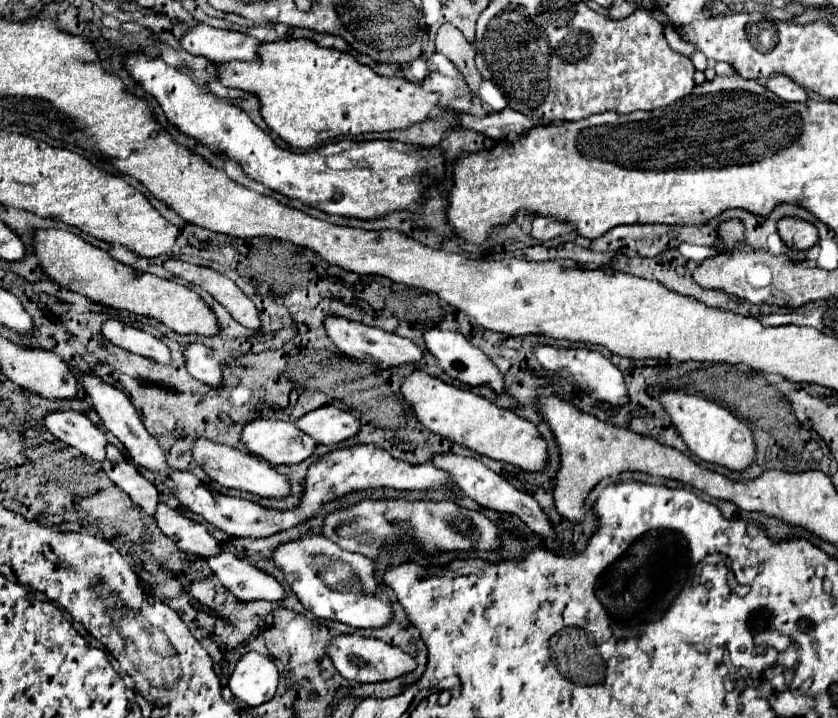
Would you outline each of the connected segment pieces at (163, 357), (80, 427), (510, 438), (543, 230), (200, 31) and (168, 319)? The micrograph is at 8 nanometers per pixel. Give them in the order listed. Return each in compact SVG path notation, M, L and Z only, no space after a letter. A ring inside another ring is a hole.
M108 321L102 325L102 333L114 345L118 345L134 355L140 355L140 357L146 357L146 359L152 359L152 361L164 363L164 365L168 365L172 361L170 349L158 337L154 337L146 331L134 329L120 321Z
M70 409L54 411L46 415L44 423L46 423L46 429L52 435L56 435L60 441L92 457L94 461L104 461L106 447L110 441L86 415Z
M414 371L402 383L402 395L412 405L418 421L430 431L450 439L452 443L464 445L480 455L496 461L510 463L528 473L544 471L548 463L548 443L538 433L538 427L514 411L502 409L482 395L444 383L442 379L430 377L424 371Z
M536 217L532 221L532 233L530 235L536 241L550 241L554 237L560 237L566 229L570 229L568 223L558 223L558 221L550 219L550 217Z
M196 25L180 39L182 47L192 55L202 55L212 63L226 63L226 61L254 61L258 39L246 33L216 29L210 25Z
M62 229L34 231L34 239L36 239L36 255L44 267L44 273L52 281L92 299L94 303L154 317L180 335L214 337L220 333L214 311L192 289L178 285L176 281L160 279L156 275L142 273L128 265L122 265L120 261L112 259L106 251L86 243L82 237L70 231L62 231Z

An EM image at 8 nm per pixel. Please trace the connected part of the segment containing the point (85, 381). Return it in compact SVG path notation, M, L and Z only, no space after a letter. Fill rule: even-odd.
M90 373L90 375L80 375L80 383L82 383L82 387L86 389L86 393L92 397L94 409L96 409L96 413L100 415L104 427L106 427L110 433L114 433L114 435L126 445L126 449L128 449L128 453L130 453L130 459L132 459L136 465L144 467L144 469L156 471L156 473L160 473L160 475L164 475L164 477L170 477L172 469L170 469L168 463L166 463L166 455L164 455L162 447L160 447L158 441L148 433L148 429L146 429L144 423L142 423L140 413L134 409L134 405L130 403L130 399L128 399L118 387L108 385L108 383L102 383L100 377L96 377L94 373Z

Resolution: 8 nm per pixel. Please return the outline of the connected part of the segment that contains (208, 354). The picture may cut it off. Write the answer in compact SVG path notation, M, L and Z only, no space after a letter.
M194 343L194 345L186 345L186 367L188 367L188 373L210 385L212 389L220 389L222 387L222 365L214 359L212 355L212 349L208 349L206 345L200 345L200 343Z

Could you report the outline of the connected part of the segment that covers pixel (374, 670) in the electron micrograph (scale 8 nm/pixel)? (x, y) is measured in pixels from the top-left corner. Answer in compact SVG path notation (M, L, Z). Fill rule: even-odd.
M340 635L328 645L328 655L338 669L338 673L346 679L358 681L358 683L378 683L378 681L390 681L402 675L408 675L416 669L416 659L408 653L404 653L396 645L388 645L380 639L360 637L360 635Z

